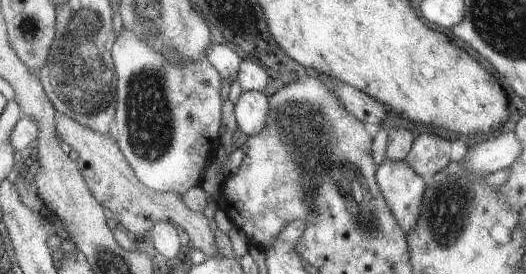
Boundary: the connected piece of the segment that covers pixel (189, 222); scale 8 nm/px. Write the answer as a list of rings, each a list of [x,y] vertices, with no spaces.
[[[54,113],[54,128],[59,140],[63,140],[77,153],[77,167],[86,183],[87,189],[102,209],[109,209],[115,223],[120,223],[138,239],[146,236],[155,223],[163,220],[184,229],[188,235],[189,247],[202,251],[207,258],[222,257],[216,248],[213,232],[202,212],[192,212],[183,202],[182,196],[175,192],[158,192],[145,187],[134,174],[121,150],[113,139],[113,134],[103,135],[79,125],[76,121]]]

